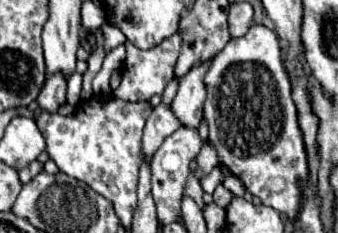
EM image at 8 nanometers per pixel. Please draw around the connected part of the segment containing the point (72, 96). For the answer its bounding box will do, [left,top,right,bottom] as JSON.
[66,73,82,107]

